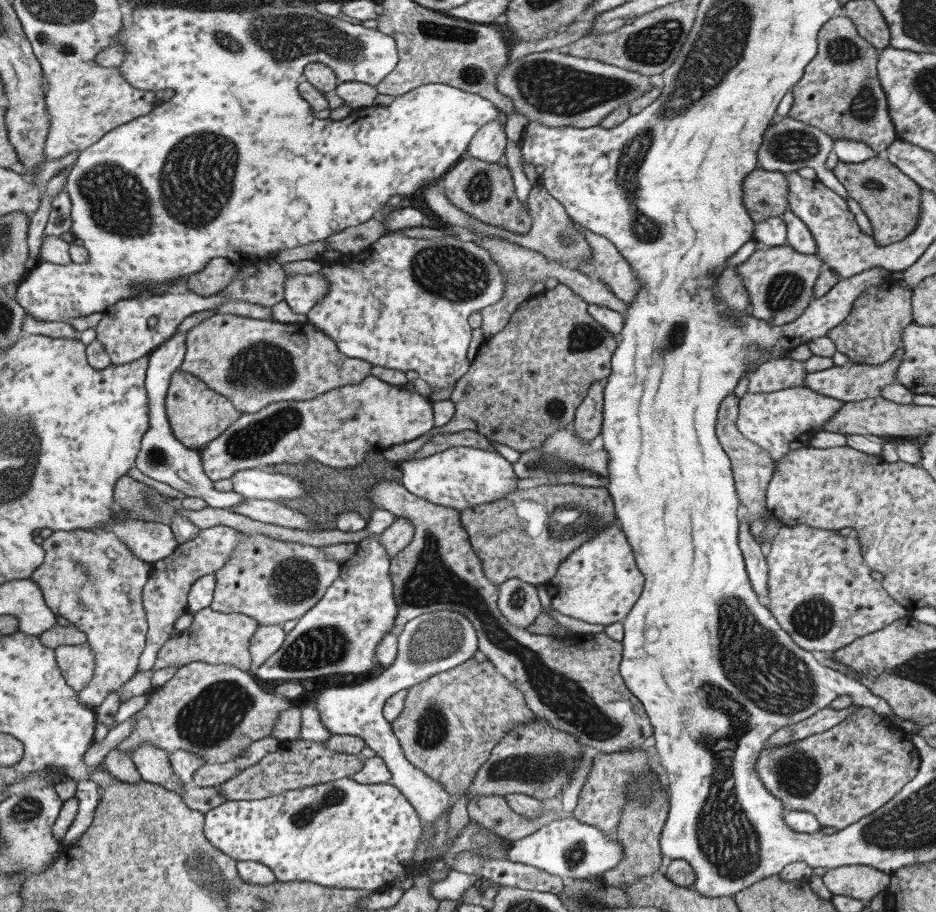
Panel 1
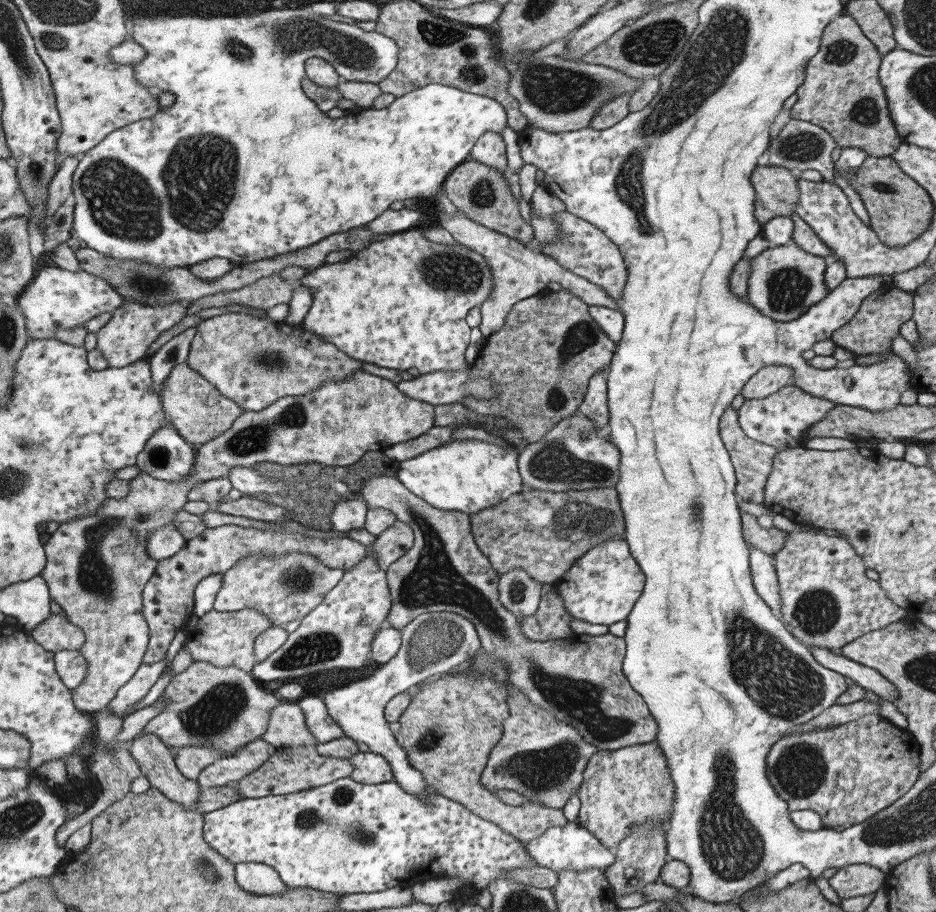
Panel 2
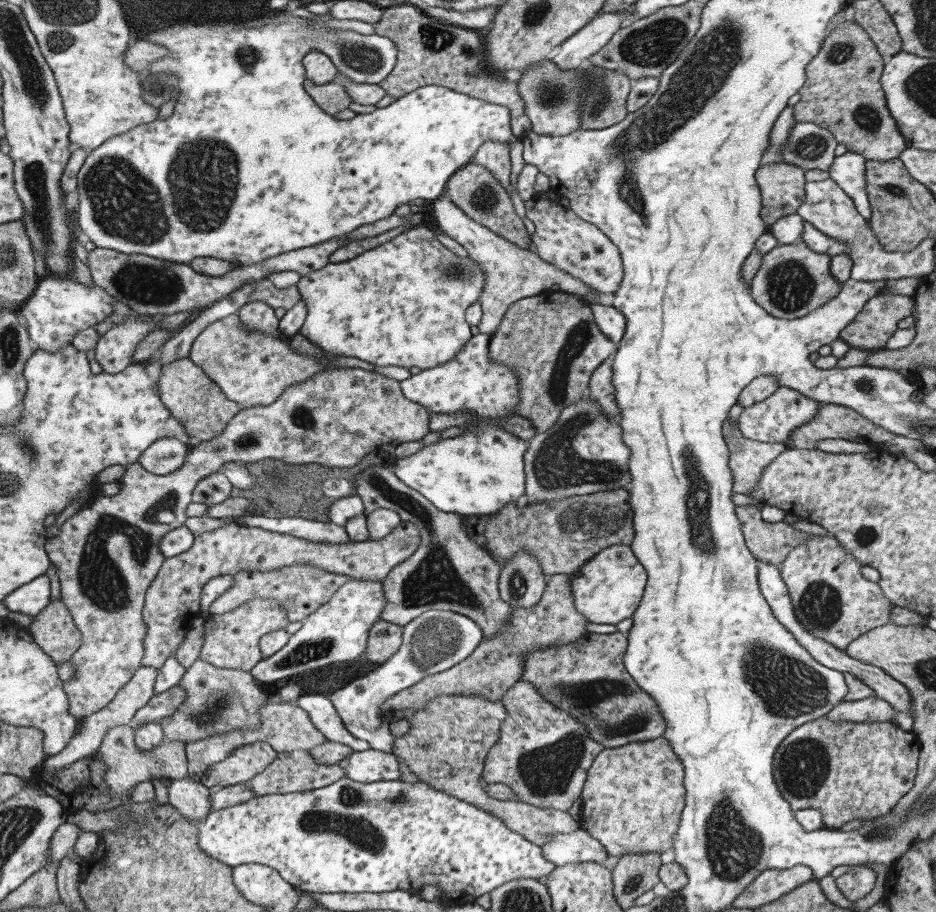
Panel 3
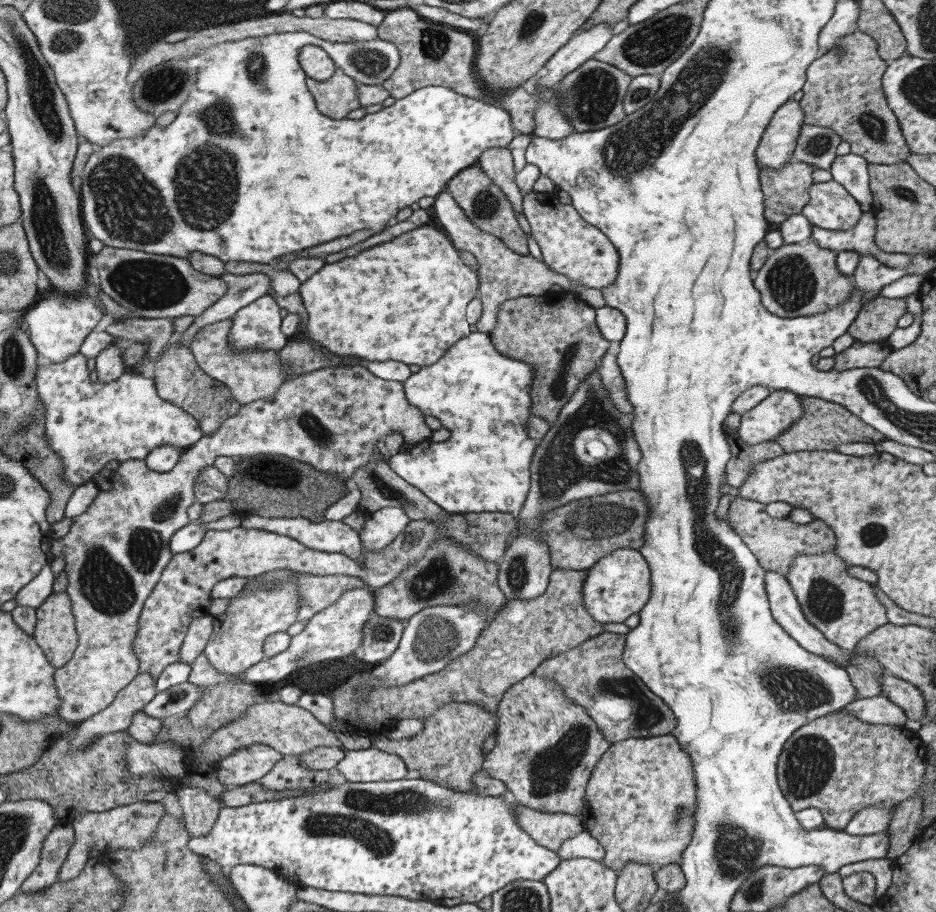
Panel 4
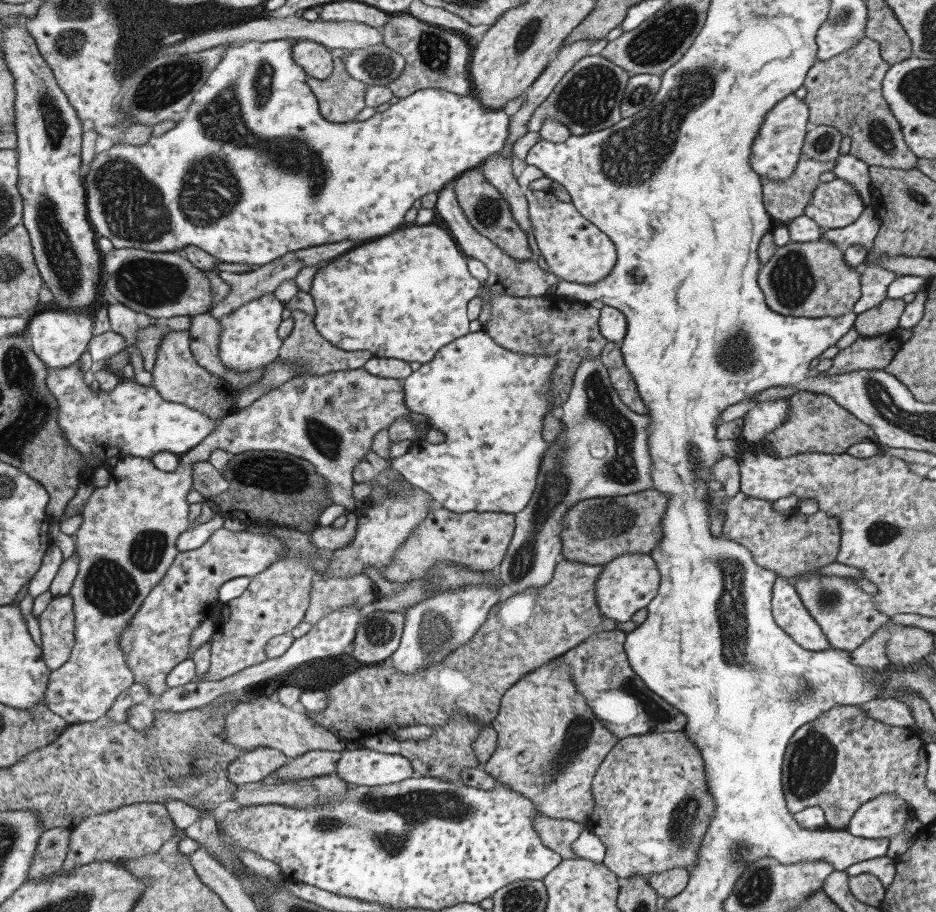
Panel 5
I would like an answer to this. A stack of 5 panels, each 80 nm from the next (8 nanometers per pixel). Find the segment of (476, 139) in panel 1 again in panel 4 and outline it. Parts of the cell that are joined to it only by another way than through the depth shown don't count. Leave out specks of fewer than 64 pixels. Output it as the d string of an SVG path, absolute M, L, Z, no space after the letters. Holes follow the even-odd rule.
M507 146L484 150L475 165L500 189L516 214L522 212L522 194L514 181L513 161Z

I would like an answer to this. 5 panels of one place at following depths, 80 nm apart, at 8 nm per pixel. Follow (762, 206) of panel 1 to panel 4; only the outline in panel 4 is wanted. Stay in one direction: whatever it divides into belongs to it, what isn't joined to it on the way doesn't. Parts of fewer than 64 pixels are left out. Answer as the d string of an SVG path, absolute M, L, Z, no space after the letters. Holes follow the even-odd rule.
M798 162L787 163L781 168L761 168L758 172L760 189L763 197L763 214L767 222L779 223L789 215L799 214L809 200L808 188L813 184L811 172L816 168L813 165Z

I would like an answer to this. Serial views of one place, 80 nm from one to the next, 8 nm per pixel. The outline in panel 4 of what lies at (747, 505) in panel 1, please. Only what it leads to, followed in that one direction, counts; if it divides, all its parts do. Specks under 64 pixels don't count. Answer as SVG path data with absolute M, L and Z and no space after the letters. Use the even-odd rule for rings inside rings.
M726 430L724 435L731 454L726 463L724 480L729 486L736 489L749 476L751 466L783 454L783 449L774 441L747 445L739 440L737 430Z

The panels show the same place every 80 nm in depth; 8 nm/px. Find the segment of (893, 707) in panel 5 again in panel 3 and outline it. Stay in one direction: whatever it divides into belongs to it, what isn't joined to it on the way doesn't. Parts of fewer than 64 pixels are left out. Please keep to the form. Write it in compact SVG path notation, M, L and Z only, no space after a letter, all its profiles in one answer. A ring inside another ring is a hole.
M871 696L849 702L842 700L823 717L833 722L893 722L893 710L888 702Z

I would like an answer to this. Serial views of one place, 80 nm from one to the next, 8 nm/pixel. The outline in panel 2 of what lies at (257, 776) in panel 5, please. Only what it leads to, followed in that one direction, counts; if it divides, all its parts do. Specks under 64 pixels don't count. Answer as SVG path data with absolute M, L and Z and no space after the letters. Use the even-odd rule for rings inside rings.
M260 738L246 742L228 757L221 757L208 764L195 780L199 787L221 787L241 780L259 768L276 748Z

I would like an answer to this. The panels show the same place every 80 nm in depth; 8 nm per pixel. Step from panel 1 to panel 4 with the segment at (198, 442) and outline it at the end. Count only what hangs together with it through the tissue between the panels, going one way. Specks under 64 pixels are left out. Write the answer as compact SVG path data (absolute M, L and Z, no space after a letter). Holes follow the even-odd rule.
M172 340L167 349L159 355L155 362L153 382L156 393L161 400L177 405L186 414L198 419L199 432L202 435L211 434L227 418L233 416L240 404L232 397L228 388L225 388L219 381L211 380L197 364L190 348L185 345L178 345L177 340Z

